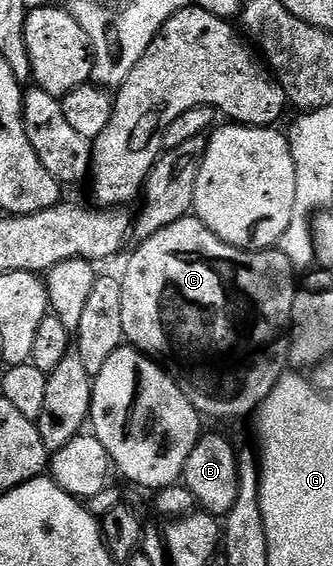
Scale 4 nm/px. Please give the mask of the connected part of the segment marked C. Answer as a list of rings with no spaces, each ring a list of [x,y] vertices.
[[[190,215],[171,223],[171,227],[163,227],[151,239],[140,242],[138,249],[129,257],[125,265],[125,274],[120,274],[119,280],[123,291],[123,331],[125,341],[132,348],[142,352],[147,357],[156,359],[166,373],[181,386],[183,395],[194,405],[202,418],[209,417],[245,417],[254,412],[271,395],[275,383],[287,369],[287,330],[290,328],[293,300],[298,293],[299,281],[293,278],[294,262],[277,247],[260,251],[236,249],[233,245],[223,243],[196,215]]]

